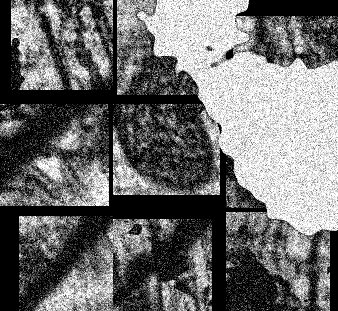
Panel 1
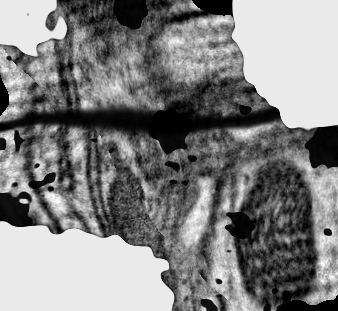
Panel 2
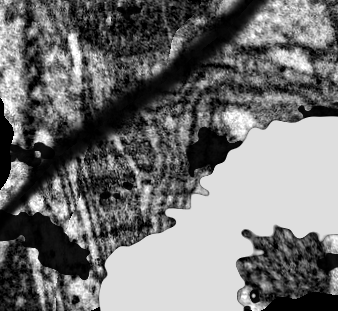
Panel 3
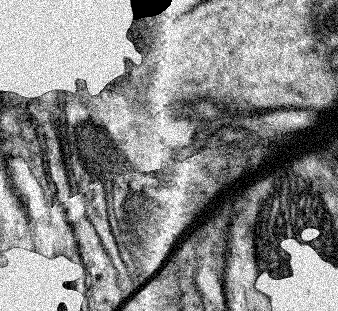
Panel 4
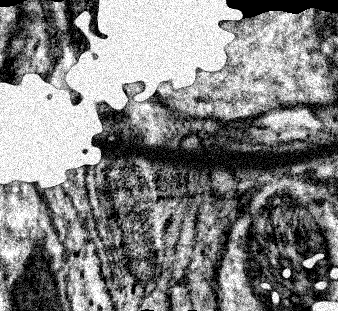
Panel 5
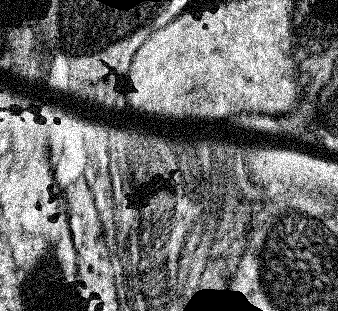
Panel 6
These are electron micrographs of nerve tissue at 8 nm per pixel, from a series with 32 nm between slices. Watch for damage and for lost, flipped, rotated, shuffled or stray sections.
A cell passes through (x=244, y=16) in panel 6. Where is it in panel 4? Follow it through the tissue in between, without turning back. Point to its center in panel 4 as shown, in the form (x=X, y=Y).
(x=254, y=43)

